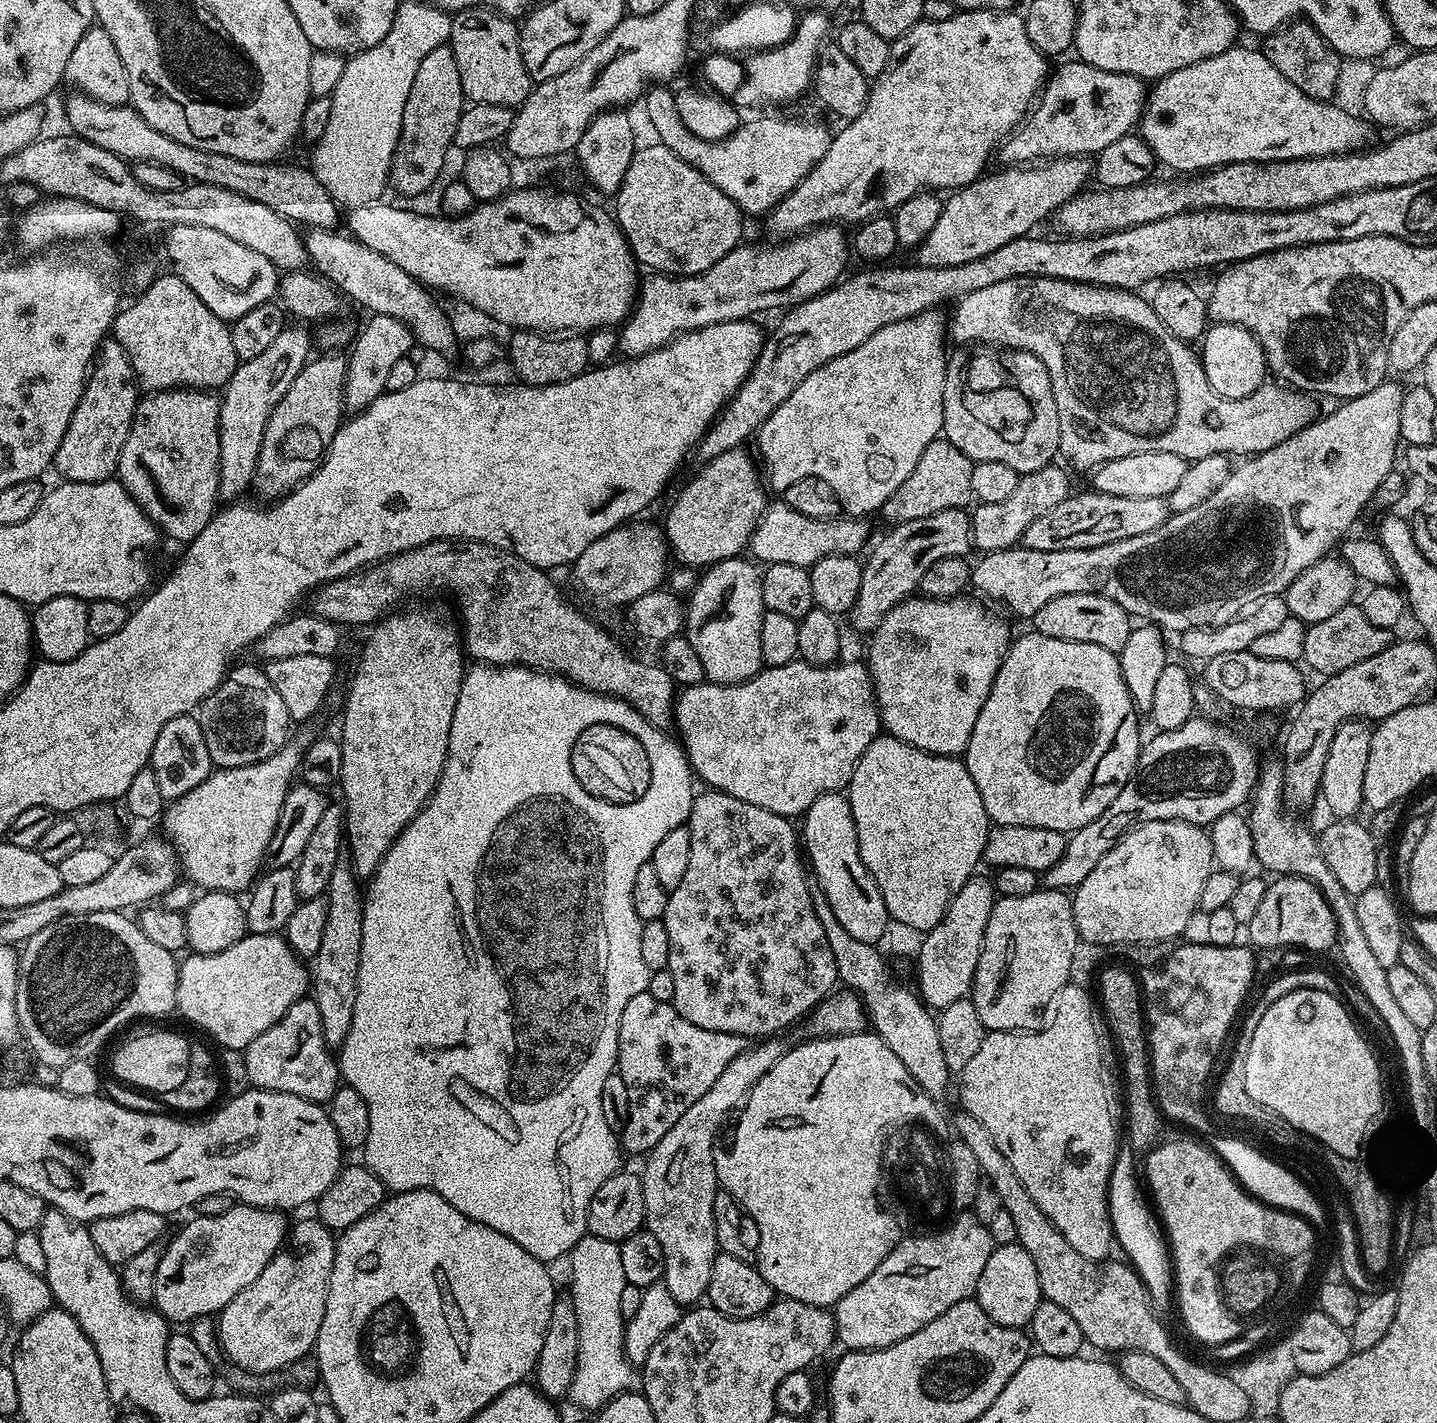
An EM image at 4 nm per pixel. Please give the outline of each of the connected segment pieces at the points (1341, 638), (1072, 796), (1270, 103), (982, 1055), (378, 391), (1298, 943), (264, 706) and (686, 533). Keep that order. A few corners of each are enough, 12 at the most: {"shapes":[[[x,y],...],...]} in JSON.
{"shapes":[[[1351,603],[1307,625],[1303,663],[1333,676],[1392,643]],[[1028,630],[962,759],[993,825],[1071,834],[1132,777],[1117,653]],[[1227,48],[1151,85],[1176,174],[1338,156],[1373,129]],[[1098,1016],[988,1032],[958,1073],[1038,1210],[1078,1254],[1114,1248],[1116,1120]],[[367,317],[347,353],[344,406],[362,411],[414,348],[398,318]],[[1310,881],[1268,884],[1246,936],[1257,949],[1336,943],[1335,916]],[[239,664],[198,709],[216,768],[262,762],[290,736],[267,671]],[[753,453],[707,461],[662,531],[681,565],[740,556],[766,507]]]}

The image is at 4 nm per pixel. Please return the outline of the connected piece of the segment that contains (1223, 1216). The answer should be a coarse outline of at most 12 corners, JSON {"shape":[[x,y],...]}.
{"shape":[[1159,1143],[1142,1168],[1170,1252],[1250,1240],[1297,1252],[1314,1228],[1256,1199],[1211,1147]]}

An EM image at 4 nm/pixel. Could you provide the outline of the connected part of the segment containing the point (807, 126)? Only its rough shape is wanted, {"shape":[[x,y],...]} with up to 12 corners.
{"shape":[[668,86],[642,97],[655,139],[741,213],[763,217],[814,170],[816,120],[690,134]]}

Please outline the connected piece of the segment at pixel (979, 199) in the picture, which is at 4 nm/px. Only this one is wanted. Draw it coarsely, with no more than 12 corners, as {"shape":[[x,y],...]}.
{"shape":[[1057,156],[982,174],[915,249],[974,262],[1080,195],[1094,164]]}

